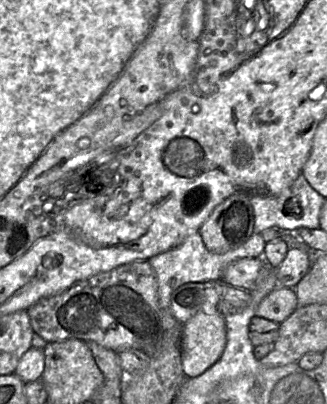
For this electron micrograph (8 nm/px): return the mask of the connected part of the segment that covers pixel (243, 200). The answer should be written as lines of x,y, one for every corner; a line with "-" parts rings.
237,192
217,205
200,227
203,243
215,254
224,254
244,244
254,233
250,195

